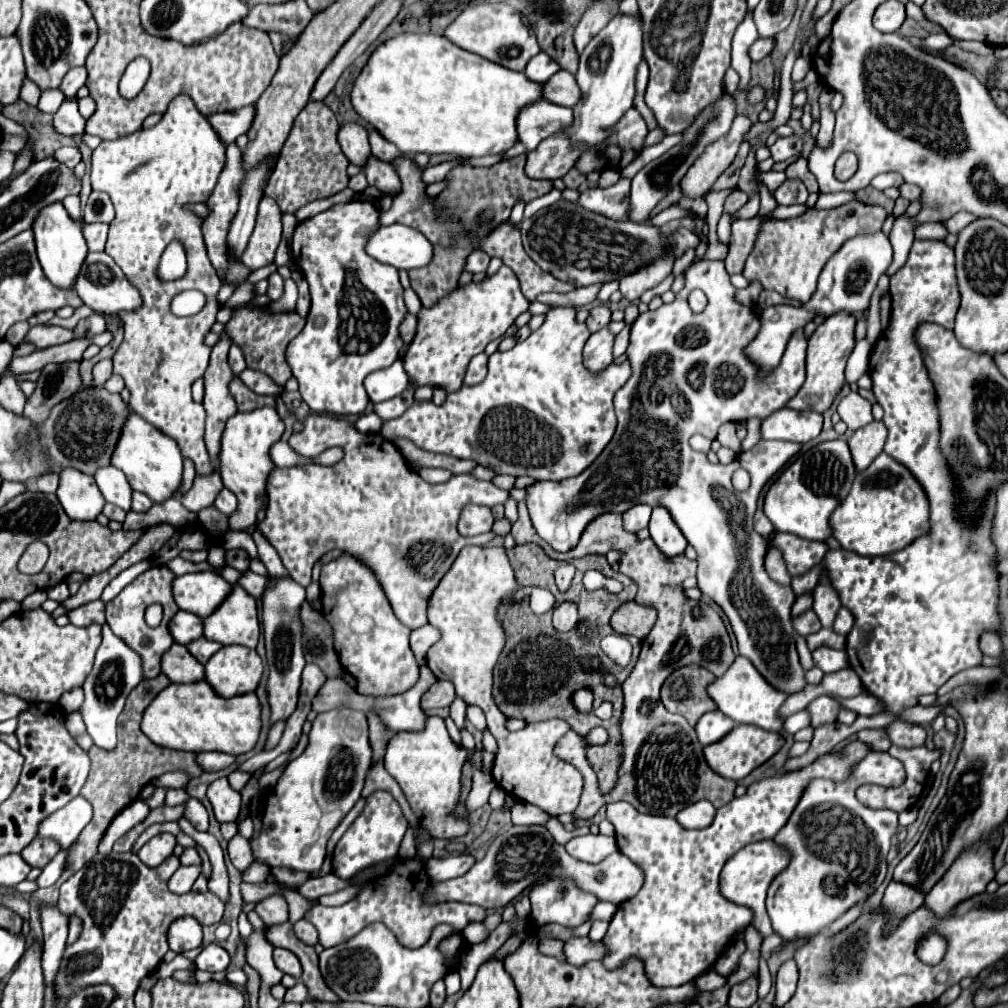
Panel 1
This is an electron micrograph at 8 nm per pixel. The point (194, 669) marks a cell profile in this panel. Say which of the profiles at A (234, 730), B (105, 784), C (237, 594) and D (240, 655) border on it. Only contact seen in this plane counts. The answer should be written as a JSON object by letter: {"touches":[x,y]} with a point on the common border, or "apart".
{"A":{"touches":[187,683]},"B":{"touches":[167,676]},"C":"apart","D":{"touches":[205,672]}}

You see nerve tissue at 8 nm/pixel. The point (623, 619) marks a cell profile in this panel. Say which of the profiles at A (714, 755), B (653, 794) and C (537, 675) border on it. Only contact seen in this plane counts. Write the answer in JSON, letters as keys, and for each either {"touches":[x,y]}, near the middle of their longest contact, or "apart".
{"A":"apart","B":{"touches":[652,608]},"C":{"touches":[616,611]}}

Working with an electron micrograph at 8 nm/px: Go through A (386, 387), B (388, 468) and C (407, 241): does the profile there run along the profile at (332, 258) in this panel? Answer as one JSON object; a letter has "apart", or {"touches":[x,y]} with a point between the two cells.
{"A":{"touches":[370,373]},"B":{"touches":[326,412]},"C":{"touches":[374,257]}}

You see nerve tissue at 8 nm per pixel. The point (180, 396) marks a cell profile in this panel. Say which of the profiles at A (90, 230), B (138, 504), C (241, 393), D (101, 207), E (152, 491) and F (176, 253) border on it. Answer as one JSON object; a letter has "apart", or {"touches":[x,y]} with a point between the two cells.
{"A":{"touches":[106,237]},"B":"apart","C":"apart","D":{"touches":[111,203]},"E":{"touches":[160,430]},"F":{"touches":[187,260]}}

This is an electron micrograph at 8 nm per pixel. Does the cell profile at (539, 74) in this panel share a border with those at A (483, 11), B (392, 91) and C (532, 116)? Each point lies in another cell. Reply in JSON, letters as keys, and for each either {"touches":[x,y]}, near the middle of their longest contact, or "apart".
{"A":{"touches":[530,59]},"B":{"touches":[532,79]},"C":"apart"}

